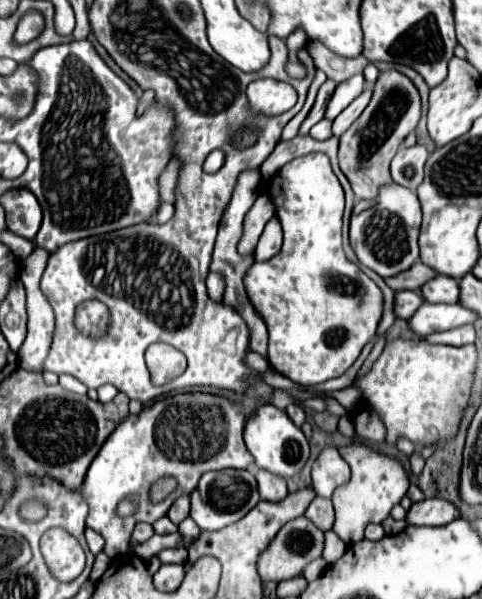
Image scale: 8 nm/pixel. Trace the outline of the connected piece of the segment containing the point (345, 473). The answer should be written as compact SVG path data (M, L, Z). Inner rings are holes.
M325 447L315 461L311 475L313 475L315 493L319 497L329 499L337 487L349 483L351 469L345 463L345 459L341 459L335 447Z

